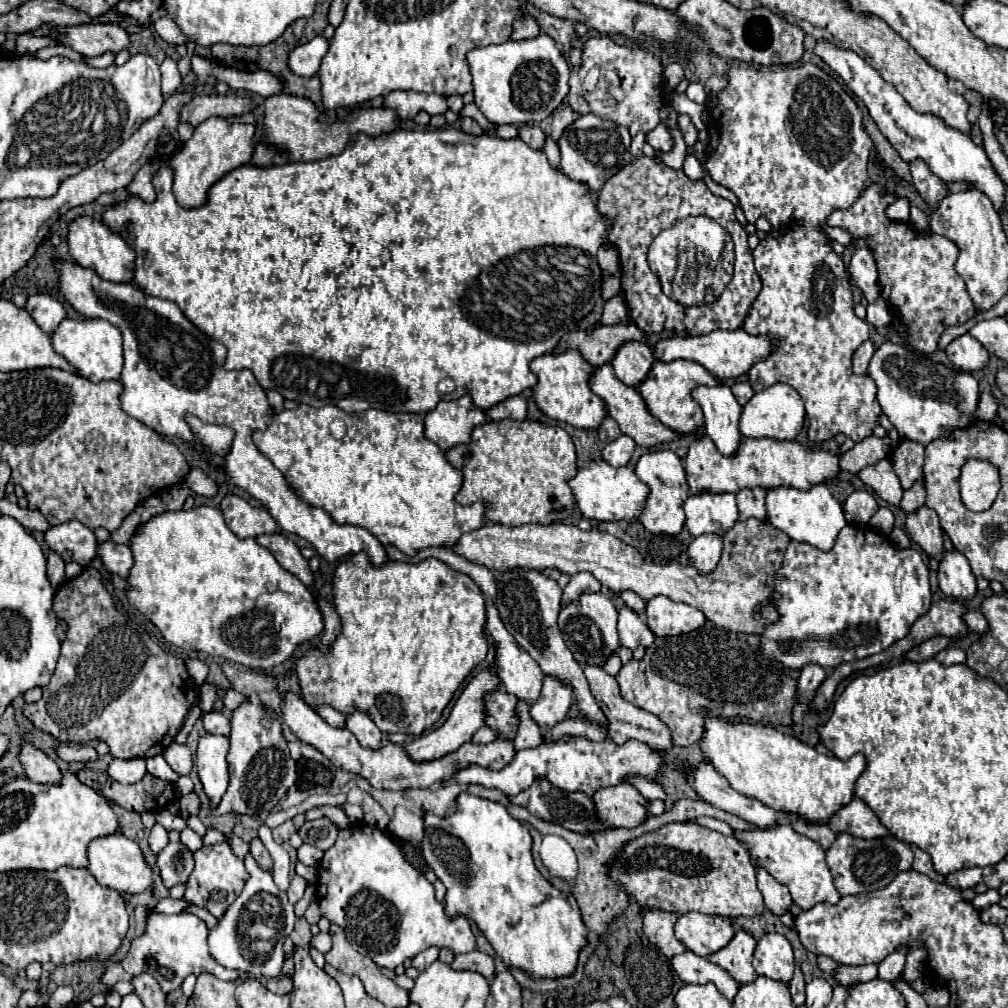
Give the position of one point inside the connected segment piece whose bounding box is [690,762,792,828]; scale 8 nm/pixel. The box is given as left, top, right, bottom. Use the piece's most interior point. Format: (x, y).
(709, 785)

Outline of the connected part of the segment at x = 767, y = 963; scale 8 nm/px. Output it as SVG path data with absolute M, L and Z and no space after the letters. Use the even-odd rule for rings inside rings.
M766 934L762 940L758 940L752 964L760 976L786 984L792 980L796 966L792 946L782 934Z

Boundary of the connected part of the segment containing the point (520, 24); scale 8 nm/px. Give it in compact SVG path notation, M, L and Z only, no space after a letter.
M524 16L522 20L516 20L514 24L514 32L512 32L512 40L524 40L524 38L532 38L540 34L540 26L534 20L534 16Z

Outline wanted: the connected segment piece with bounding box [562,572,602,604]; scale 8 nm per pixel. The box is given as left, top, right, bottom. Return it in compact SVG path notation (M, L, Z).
M578 572L578 574L572 576L572 580L568 582L568 586L564 588L562 604L570 604L582 592L600 592L600 590L602 590L602 584L590 572Z

